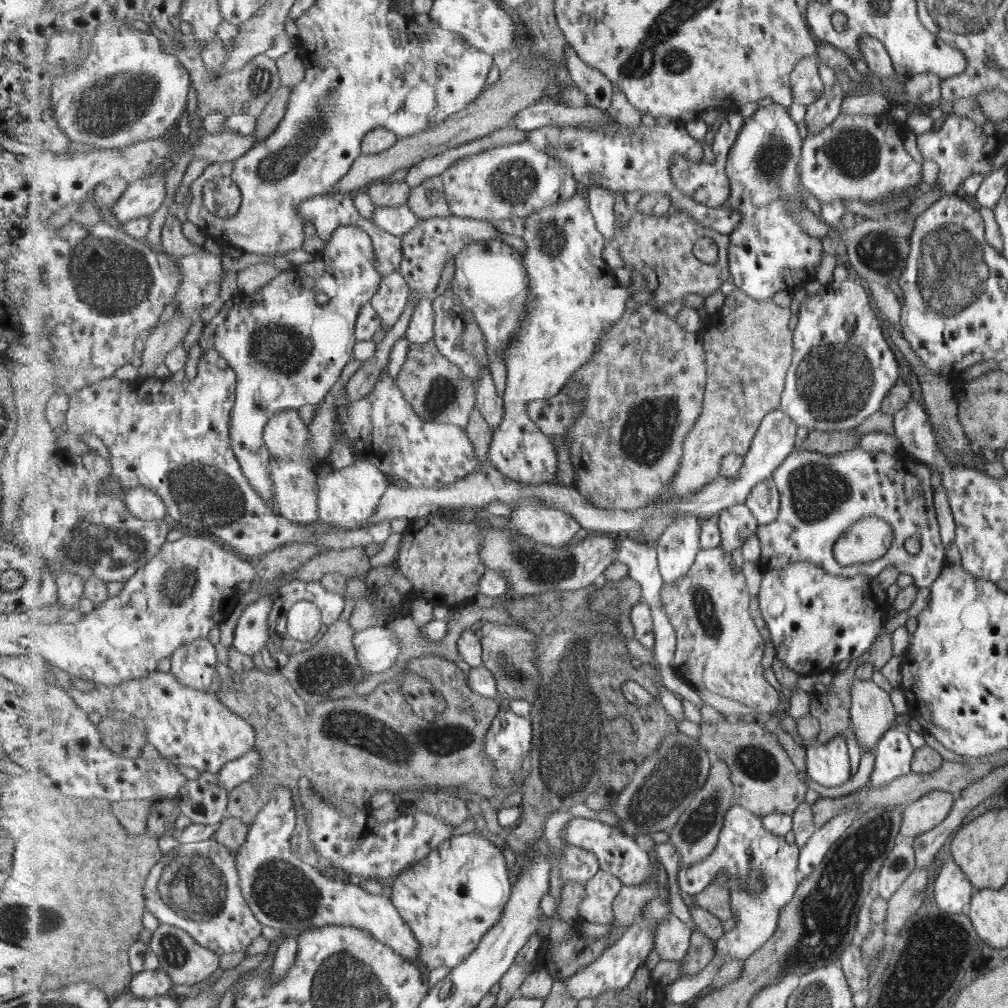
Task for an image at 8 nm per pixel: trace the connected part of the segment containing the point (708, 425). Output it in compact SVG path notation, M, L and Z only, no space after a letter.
M739 287L725 298L720 319L701 335L708 368L704 407L685 439L681 467L673 481L665 486L671 492L669 496L689 496L716 481L721 475L725 456L733 453L746 456L765 416L781 408L787 375L795 355L789 320L789 307L777 306L771 299L754 299Z

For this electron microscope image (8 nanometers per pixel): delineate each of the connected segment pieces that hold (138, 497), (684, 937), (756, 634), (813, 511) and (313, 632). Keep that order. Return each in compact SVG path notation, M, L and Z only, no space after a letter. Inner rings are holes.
M147 486L128 488L125 504L129 506L133 516L143 521L162 521L167 514L167 506L163 498L157 492L149 490Z
M675 915L663 917L657 923L657 937L655 937L655 947L660 958L683 961L691 946L694 931L693 927L687 926Z
M720 546L701 549L687 574L672 585L664 584L660 598L677 636L676 664L685 669L679 676L695 687L736 700L753 712L773 715L779 708L779 692L765 678L765 640L749 612L752 594L748 580L742 568L735 566L731 552Z
M856 447L851 451L837 452L835 455L821 454L813 450L796 450L791 453L781 466L774 472L773 479L780 489L781 508L780 515L768 525L758 528L759 540L762 546L761 562L766 570L787 568L797 562L813 562L825 572L838 576L840 579L854 579L857 575L869 574L875 577L883 568L895 568L899 575L909 575L913 578L913 585L917 588L929 588L940 574L944 562L943 548L938 535L938 524L935 524L933 512L933 496L929 486L929 472L925 470L923 462L915 462L915 458L907 458L907 454L899 451L894 454L887 452L865 452L863 448ZM863 517L881 517L891 527L891 544L881 558L863 564L845 566L834 555L835 545L841 535ZM916 536L920 549L916 554L909 554L903 544L907 538Z
M297 601L286 614L287 634L295 641L309 642L323 629L323 618L317 604Z

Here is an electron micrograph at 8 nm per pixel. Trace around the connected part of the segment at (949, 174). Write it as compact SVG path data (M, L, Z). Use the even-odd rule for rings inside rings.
M949 114L943 125L937 131L922 130L915 132L915 144L924 160L931 160L938 167L934 183L939 183L943 193L958 195L956 189L967 176L972 173L989 173L991 159L1003 145L1005 137L985 129L979 129L971 120Z

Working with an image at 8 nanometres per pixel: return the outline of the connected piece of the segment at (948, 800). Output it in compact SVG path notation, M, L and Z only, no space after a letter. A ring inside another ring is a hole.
M932 791L907 803L901 814L901 836L918 836L937 826L949 815L954 800L950 793Z

